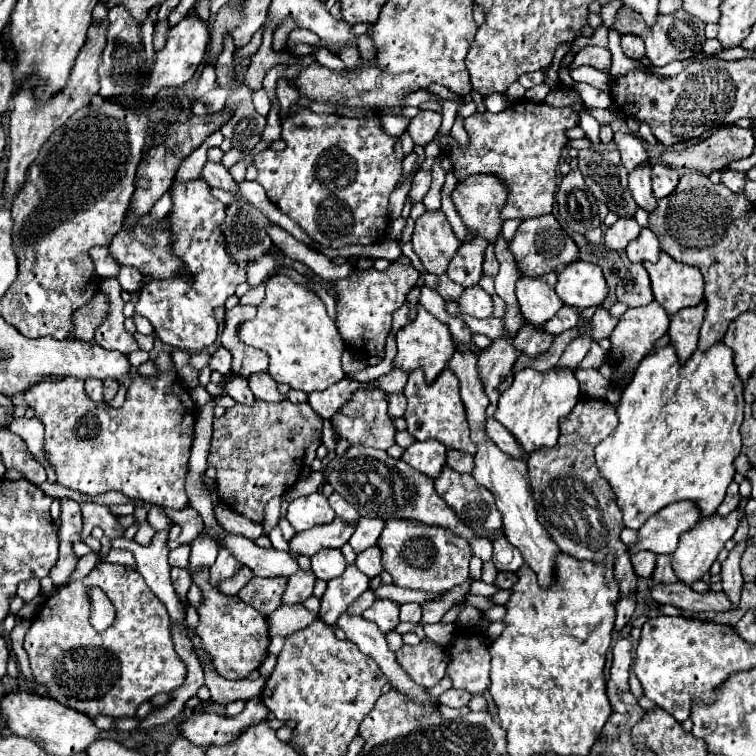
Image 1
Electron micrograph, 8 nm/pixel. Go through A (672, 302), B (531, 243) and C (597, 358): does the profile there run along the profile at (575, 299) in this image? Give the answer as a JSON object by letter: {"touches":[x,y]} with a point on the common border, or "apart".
{"A":"apart","B":{"touches":[567,264]},"C":"apart"}

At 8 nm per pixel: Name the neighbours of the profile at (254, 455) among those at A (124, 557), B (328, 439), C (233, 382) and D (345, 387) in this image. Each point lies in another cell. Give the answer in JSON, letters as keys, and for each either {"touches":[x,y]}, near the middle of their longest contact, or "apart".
{"A":"apart","B":{"touches":[322,430]},"C":{"touches":[246,404]},"D":{"touches":[315,410]}}

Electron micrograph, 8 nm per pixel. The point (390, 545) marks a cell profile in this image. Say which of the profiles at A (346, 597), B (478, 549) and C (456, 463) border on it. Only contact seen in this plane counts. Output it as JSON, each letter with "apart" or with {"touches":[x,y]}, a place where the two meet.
{"A":"apart","B":{"touches":[470,547]},"C":"apart"}

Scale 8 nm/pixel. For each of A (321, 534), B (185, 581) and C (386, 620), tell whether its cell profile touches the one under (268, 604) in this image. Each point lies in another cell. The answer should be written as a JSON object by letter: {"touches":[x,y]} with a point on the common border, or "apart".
{"A":"apart","B":"apart","C":"apart"}

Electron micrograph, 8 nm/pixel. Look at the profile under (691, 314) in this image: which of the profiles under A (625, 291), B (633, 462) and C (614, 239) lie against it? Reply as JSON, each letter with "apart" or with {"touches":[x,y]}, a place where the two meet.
{"A":"apart","B":{"touches":[678,356]},"C":"apart"}

